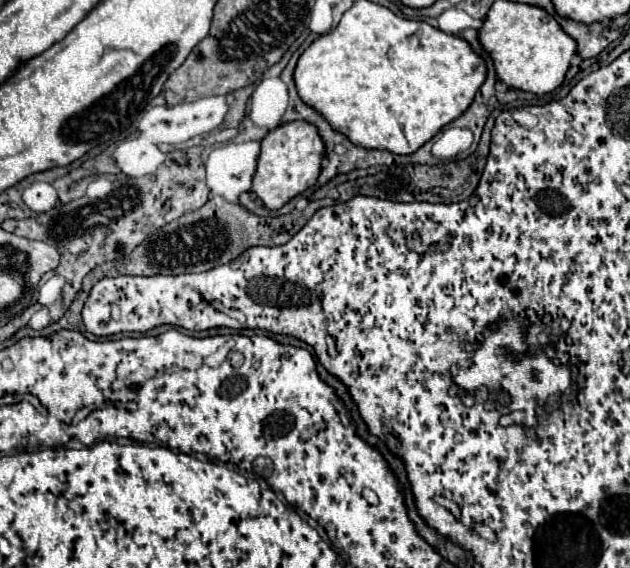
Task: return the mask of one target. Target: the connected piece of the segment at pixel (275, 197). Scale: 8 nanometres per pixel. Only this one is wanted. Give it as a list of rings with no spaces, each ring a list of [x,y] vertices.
[[[287,122],[261,140],[261,152],[257,158],[257,172],[253,176],[251,192],[263,202],[267,210],[279,210],[291,198],[305,192],[317,182],[317,174],[321,170],[321,160],[325,156],[325,144],[321,142],[317,130],[309,126],[309,122]]]

